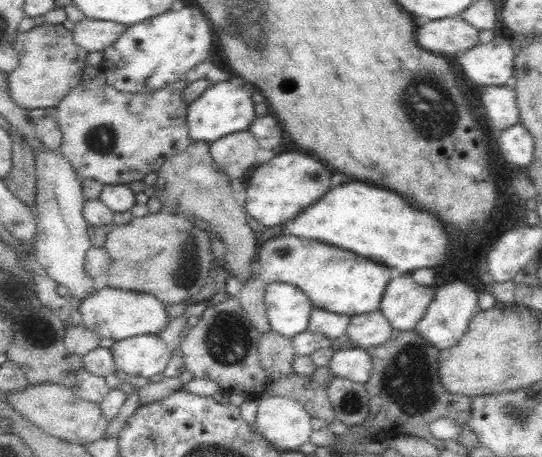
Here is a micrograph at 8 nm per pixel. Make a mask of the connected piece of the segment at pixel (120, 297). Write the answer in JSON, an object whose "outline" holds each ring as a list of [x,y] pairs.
{"outline":[[[107,284],[83,296],[77,309],[81,326],[95,331],[99,338],[111,338],[115,341],[139,334],[156,334],[169,324],[165,305],[157,297],[127,288],[111,288]]]}

